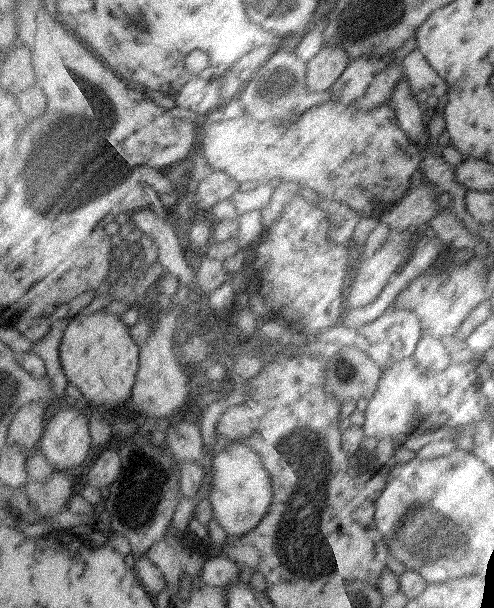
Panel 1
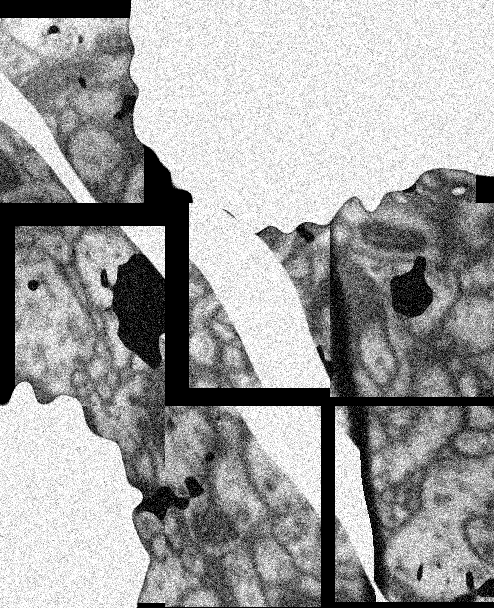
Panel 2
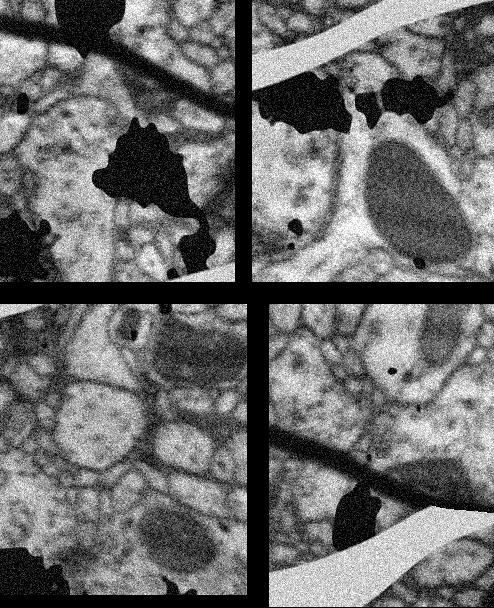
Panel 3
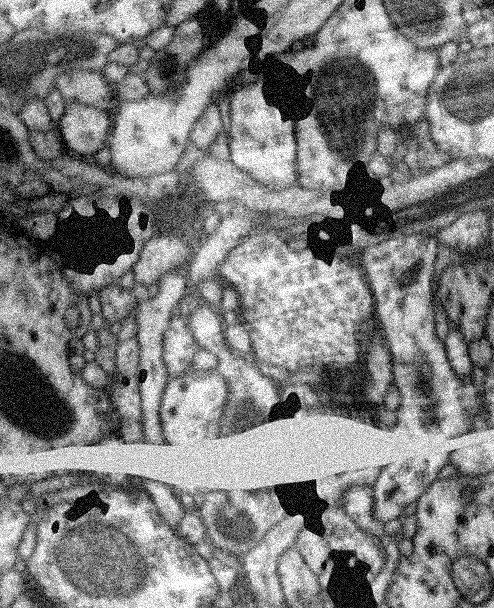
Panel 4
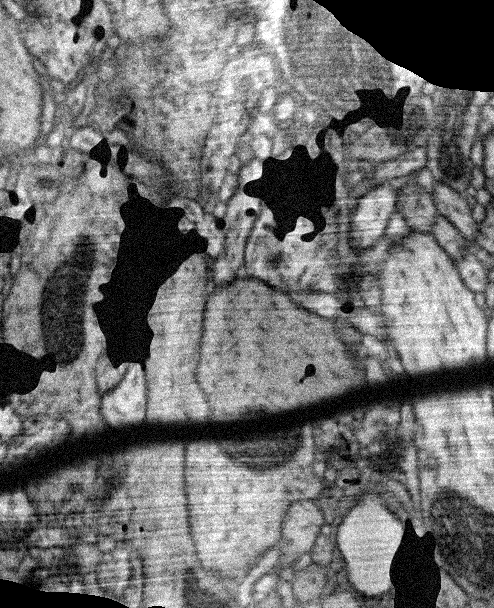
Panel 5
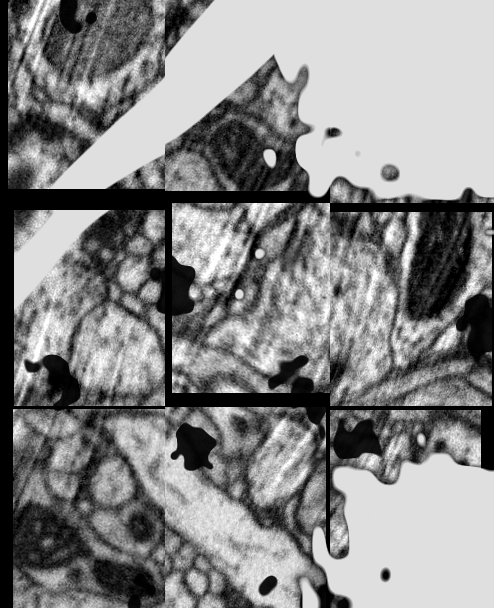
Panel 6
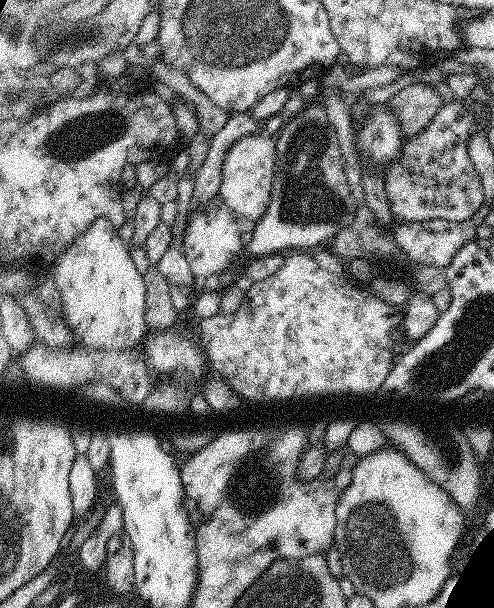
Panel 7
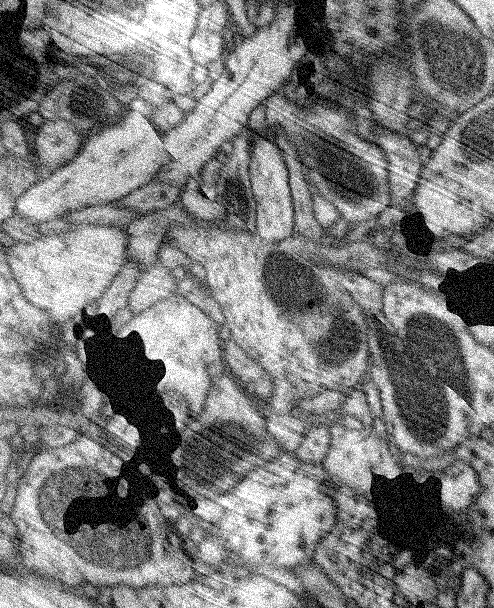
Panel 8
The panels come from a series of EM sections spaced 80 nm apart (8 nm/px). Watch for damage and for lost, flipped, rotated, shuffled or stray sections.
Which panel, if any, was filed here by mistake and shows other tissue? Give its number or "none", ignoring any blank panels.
5

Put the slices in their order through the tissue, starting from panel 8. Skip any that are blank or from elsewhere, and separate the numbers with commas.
8, 6, 7, 4, 2, 1, 3

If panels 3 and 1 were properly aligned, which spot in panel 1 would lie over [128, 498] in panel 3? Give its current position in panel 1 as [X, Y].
[28, 368]

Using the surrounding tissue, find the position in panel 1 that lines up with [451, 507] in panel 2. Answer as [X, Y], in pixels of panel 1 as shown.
[473, 103]

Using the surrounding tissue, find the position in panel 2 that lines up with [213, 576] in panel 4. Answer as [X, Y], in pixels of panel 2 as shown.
[190, 575]

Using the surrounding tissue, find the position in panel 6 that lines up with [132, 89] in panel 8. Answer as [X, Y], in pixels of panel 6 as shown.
[158, 575]

